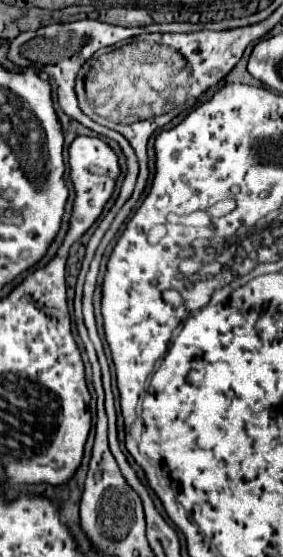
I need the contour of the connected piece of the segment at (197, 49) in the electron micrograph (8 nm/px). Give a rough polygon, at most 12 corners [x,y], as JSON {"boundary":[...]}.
{"boundary":[[253,24],[163,34],[197,80],[191,100],[221,82],[253,42]]}

